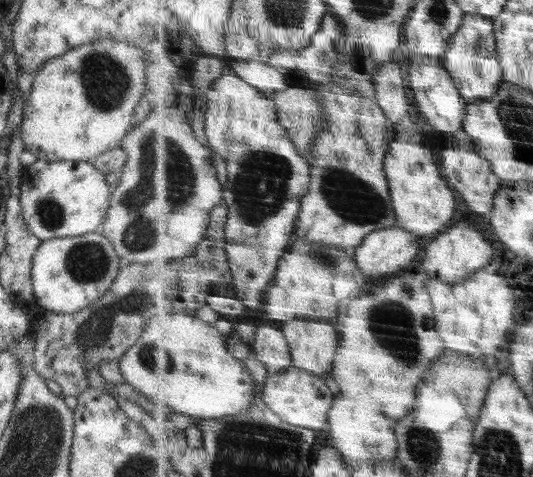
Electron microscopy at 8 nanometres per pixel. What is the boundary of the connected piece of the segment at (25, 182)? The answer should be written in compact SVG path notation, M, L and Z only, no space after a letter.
M37 159L31 165L23 166L19 188L24 221L38 239L67 238L92 232L102 234L101 225L112 194L106 174L92 163Z

